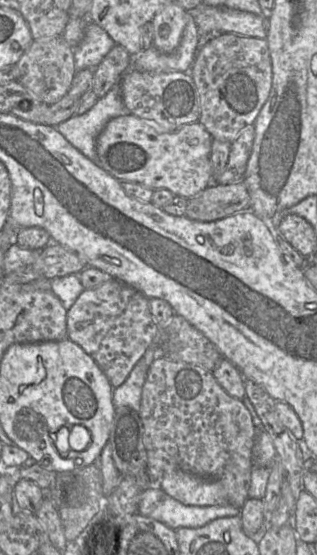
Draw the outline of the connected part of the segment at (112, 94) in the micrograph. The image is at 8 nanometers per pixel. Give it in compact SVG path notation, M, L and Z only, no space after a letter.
M115 85L88 112L80 116L74 115L55 128L72 146L98 163L97 137L111 119L129 114L122 99L120 85Z

